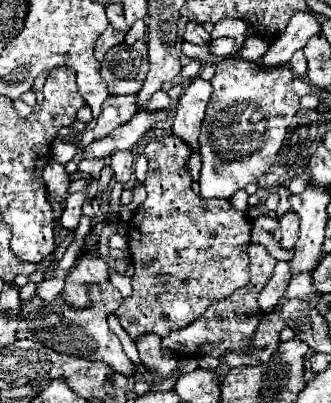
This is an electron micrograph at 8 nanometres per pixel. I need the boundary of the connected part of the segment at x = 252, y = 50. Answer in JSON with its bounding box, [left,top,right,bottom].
[233,36,269,61]

